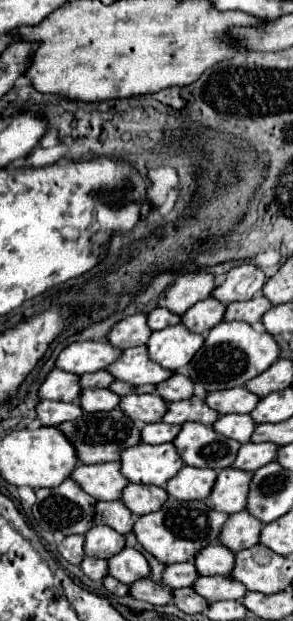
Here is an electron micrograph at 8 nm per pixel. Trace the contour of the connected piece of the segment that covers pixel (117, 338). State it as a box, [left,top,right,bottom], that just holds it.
[106,314,152,350]

